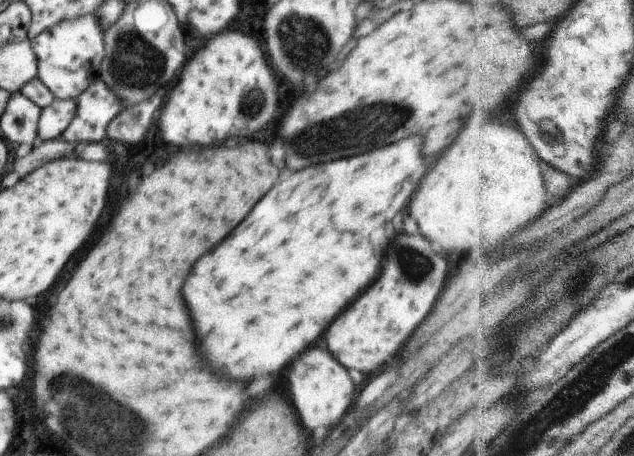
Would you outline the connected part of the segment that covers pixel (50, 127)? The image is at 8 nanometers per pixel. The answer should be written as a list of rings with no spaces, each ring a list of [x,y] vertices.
[[[54,99],[50,106],[41,109],[37,142],[48,142],[60,138],[75,114],[76,102],[74,99]]]

